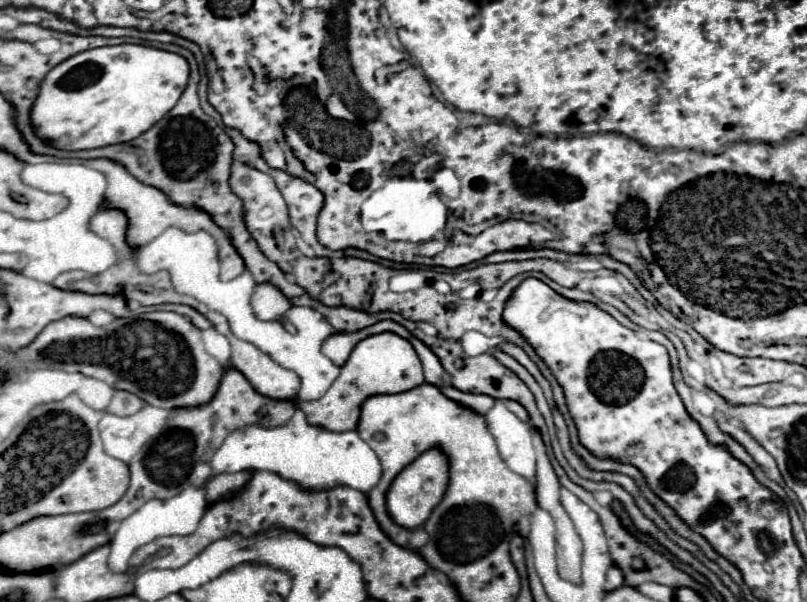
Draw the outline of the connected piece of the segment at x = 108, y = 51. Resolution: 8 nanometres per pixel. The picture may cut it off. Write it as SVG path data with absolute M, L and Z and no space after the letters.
M140 44L104 46L74 54L52 68L52 72L42 80L40 96L36 96L36 104L32 104L32 128L36 128L40 140L58 142L62 138L64 150L92 150L130 142L174 108L186 88L188 74L188 62L182 56Z

